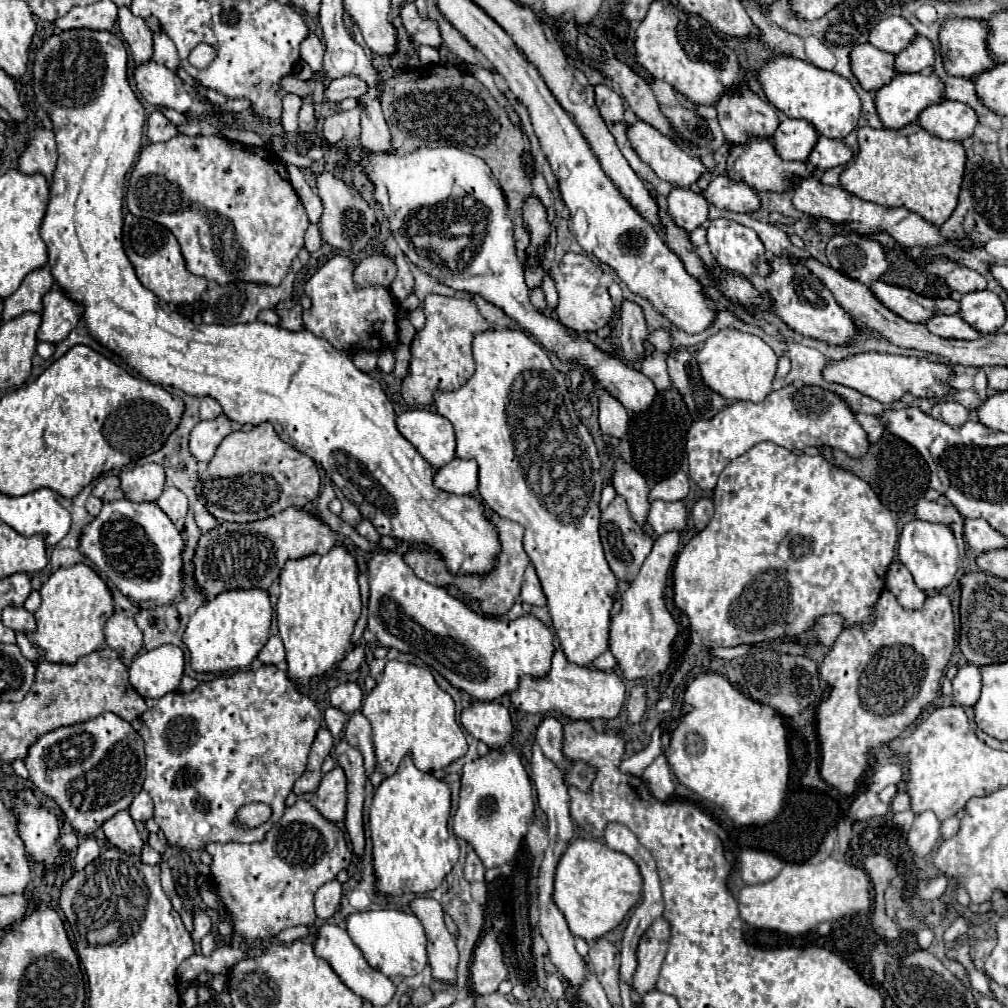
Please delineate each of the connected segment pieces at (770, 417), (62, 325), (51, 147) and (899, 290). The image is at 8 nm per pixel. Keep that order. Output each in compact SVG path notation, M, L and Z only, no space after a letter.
M786 385L778 391L772 391L764 401L736 401L724 411L720 411L710 421L692 423L686 439L686 453L690 461L690 477L702 491L712 493L718 481L718 475L728 465L728 461L740 457L750 447L762 441L772 441L784 449L804 449L808 445L832 447L848 453L854 459L866 455L870 441L868 433L856 421L850 405L836 393L822 387L810 385Z
M52 289L44 297L42 325L38 329L38 339L48 343L60 343L70 335L82 317L82 305L72 301L64 291Z
M36 125L30 131L30 139L26 149L18 157L18 169L26 175L42 173L48 181L54 175L56 169L56 141L52 129L46 129L44 125Z
M884 281L872 283L870 291L874 291L874 297L884 307L888 307L896 315L904 317L906 321L914 321L914 323L924 323L926 319L930 319L934 315L952 315L952 313L960 311L960 305L956 301L952 301L950 297L930 299L930 297L922 297L910 289L888 285Z

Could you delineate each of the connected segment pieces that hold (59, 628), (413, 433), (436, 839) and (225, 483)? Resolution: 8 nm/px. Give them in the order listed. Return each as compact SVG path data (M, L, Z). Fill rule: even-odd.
M76 563L68 569L54 571L40 589L42 605L34 613L36 631L26 637L44 651L44 659L50 663L74 665L80 657L104 647L104 623L114 613L114 599L106 581L86 565Z
M410 409L398 415L398 431L418 449L418 453L436 469L450 463L456 455L452 423L426 409Z
M406 755L398 767L398 771L390 777L384 777L380 787L374 791L374 799L370 805L370 831L374 843L374 869L376 869L376 891L386 895L404 895L404 893L426 893L436 889L442 879L450 873L454 863L458 861L458 843L456 839L448 839L448 817L450 817L450 787L436 779L432 773L420 771L412 757Z
M260 423L252 431L230 433L218 445L208 469L198 479L196 491L218 521L248 523L266 519L288 507L302 509L310 505L320 491L320 473L318 465L314 471L314 461L308 455L296 451L276 435L272 423Z

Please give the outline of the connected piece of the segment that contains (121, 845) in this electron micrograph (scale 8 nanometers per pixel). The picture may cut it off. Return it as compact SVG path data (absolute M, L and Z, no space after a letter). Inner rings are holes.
M120 811L118 815L114 815L112 819L108 819L104 825L102 825L108 841L118 847L120 851L126 851L130 855L140 855L142 853L142 847L144 847L144 841L140 839L138 831L136 831L136 825L134 821L130 819L130 813L128 811Z

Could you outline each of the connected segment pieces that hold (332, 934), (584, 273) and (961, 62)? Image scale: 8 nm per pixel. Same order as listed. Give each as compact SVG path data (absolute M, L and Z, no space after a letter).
M324 925L324 927L320 927L318 939L314 941L314 951L316 951L318 957L326 959L330 963L330 967L338 973L338 977L342 979L342 983L350 991L354 991L356 995L360 995L364 1001L370 1001L372 1005L378 1005L378 1007L382 1007L382 1005L386 1005L386 1003L392 1001L392 997L396 993L394 981L388 979L386 975L382 975L380 971L374 971L366 963L362 951L352 943L352 939L350 939L350 935L346 933L344 927L338 927L338 925Z
M566 253L564 259L558 263L558 267L554 267L550 273L558 287L560 303L556 313L564 327L572 327L578 333L598 331L610 321L610 317L614 315L614 303L608 295L608 289L600 283L602 269L598 267L598 263L594 263L592 259L580 253Z
M946 19L940 29L940 55L948 75L974 77L994 67L986 51L988 29L978 19Z

